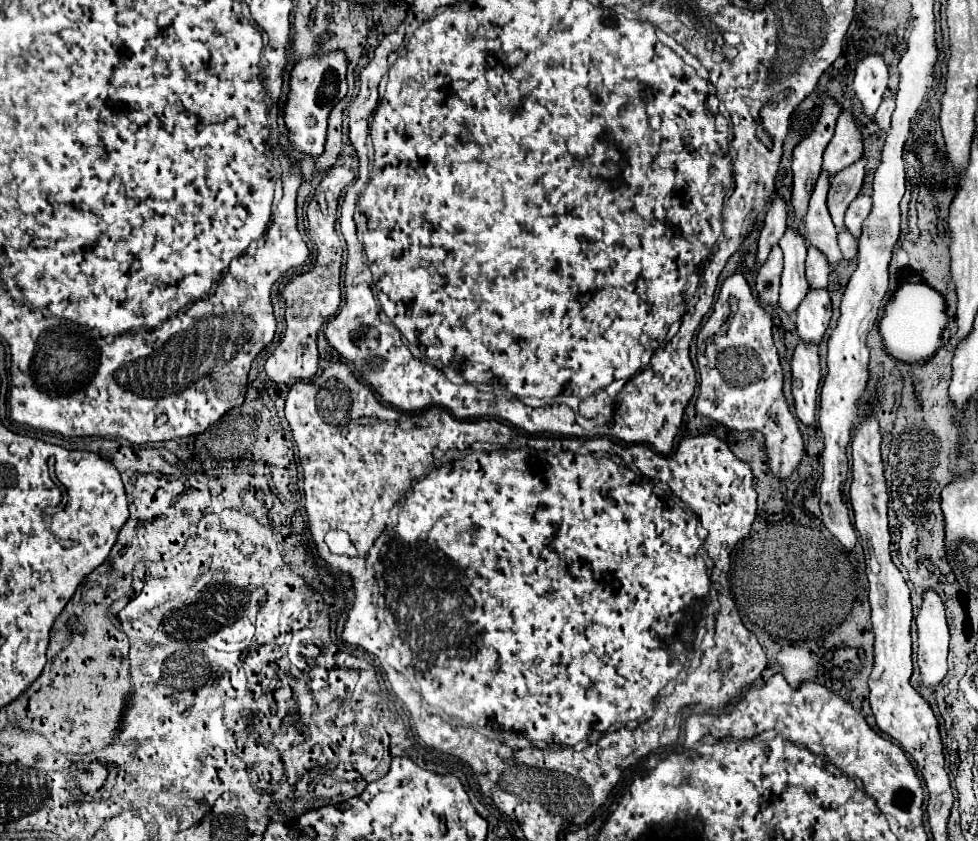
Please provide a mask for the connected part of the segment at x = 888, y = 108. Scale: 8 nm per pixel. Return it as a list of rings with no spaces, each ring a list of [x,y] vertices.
[[[887,97],[887,99],[883,99],[883,103],[879,105],[879,109],[875,113],[875,121],[877,121],[877,125],[879,125],[881,131],[887,131],[889,129],[893,105],[895,105],[895,97]]]

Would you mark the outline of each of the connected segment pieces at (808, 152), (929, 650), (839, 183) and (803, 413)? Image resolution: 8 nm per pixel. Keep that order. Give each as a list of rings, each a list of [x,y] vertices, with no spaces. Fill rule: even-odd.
[[[825,99],[823,113],[819,123],[815,125],[813,133],[805,137],[793,151],[793,191],[791,191],[791,205],[795,211],[795,223],[801,223],[807,213],[807,203],[813,193],[815,181],[821,173],[821,157],[827,143],[833,137],[835,121],[841,113],[841,107],[833,99]]]
[[[927,591],[923,595],[923,605],[917,615],[917,635],[919,635],[917,663],[921,671],[921,683],[933,689],[947,675],[947,647],[949,647],[945,609],[935,591]]]
[[[865,159],[855,161],[849,169],[843,169],[837,177],[833,177],[829,193],[827,193],[827,207],[837,229],[843,229],[843,215],[849,203],[859,195],[865,177]]]
[[[799,343],[791,361],[791,369],[793,369],[795,413],[803,425],[813,427],[817,413],[817,389],[821,381],[819,347]]]

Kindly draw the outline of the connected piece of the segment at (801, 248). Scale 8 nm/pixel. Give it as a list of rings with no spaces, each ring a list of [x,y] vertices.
[[[787,227],[783,239],[779,241],[779,247],[783,249],[783,257],[785,257],[779,307],[787,315],[793,315],[809,291],[809,283],[805,279],[807,245],[801,233],[797,233],[793,227]]]

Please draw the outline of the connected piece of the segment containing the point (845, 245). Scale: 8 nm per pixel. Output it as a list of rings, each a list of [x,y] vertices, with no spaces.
[[[847,229],[839,231],[839,247],[841,247],[843,257],[847,261],[851,261],[851,259],[857,257],[857,239],[853,239],[853,235]]]

